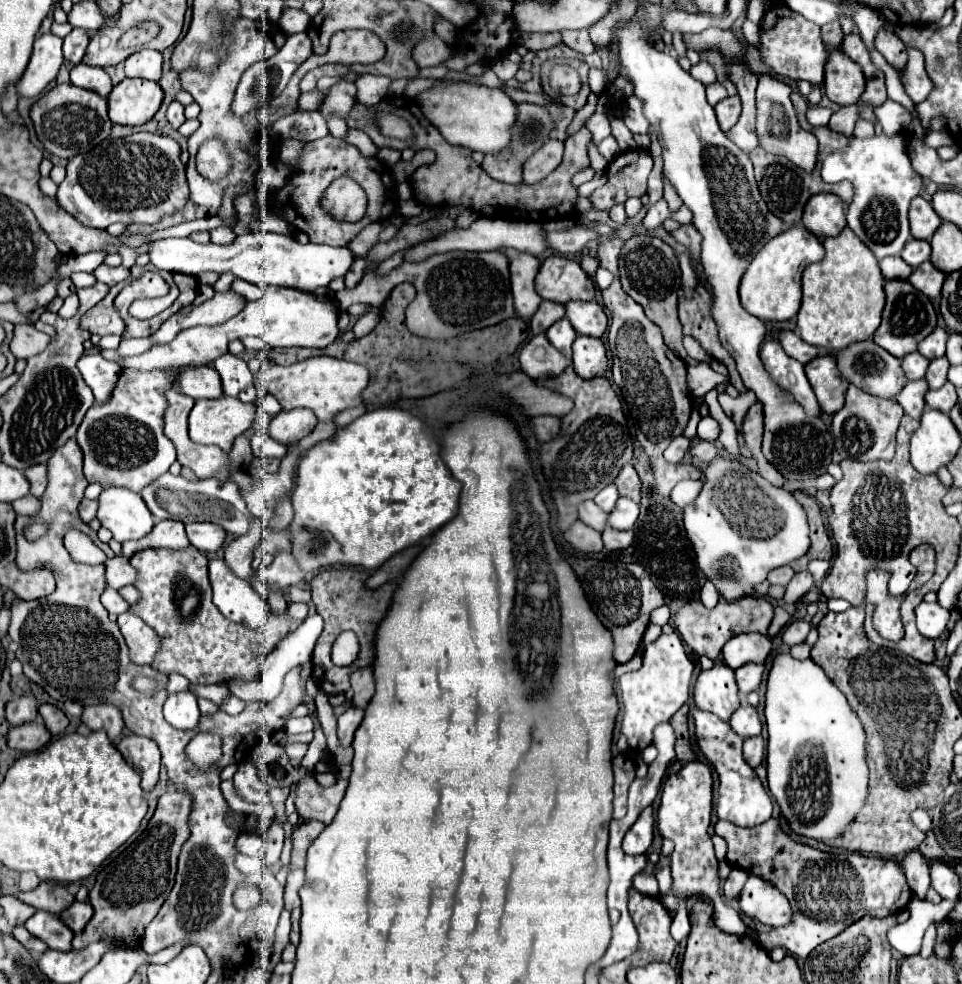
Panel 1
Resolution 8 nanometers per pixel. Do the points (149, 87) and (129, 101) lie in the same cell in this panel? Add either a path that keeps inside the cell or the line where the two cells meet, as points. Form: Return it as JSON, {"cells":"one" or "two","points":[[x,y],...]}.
{"cells":"one","points":[[141,100]]}

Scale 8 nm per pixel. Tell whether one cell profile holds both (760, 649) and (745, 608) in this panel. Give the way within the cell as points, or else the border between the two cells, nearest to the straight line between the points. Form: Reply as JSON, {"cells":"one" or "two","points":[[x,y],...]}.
{"cells":"two","points":[[720,659],[724,645],[730,639],[732,639],[732,637],[735,637],[736,635],[748,634],[753,632],[767,634]]}

